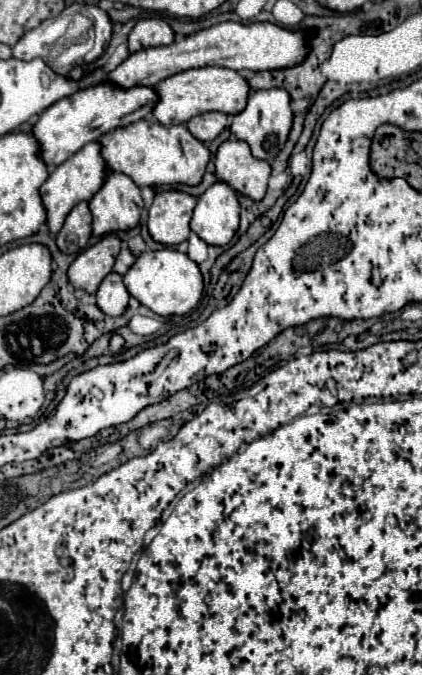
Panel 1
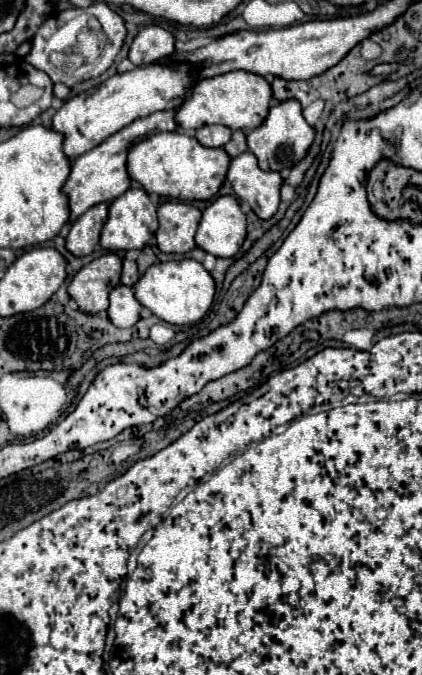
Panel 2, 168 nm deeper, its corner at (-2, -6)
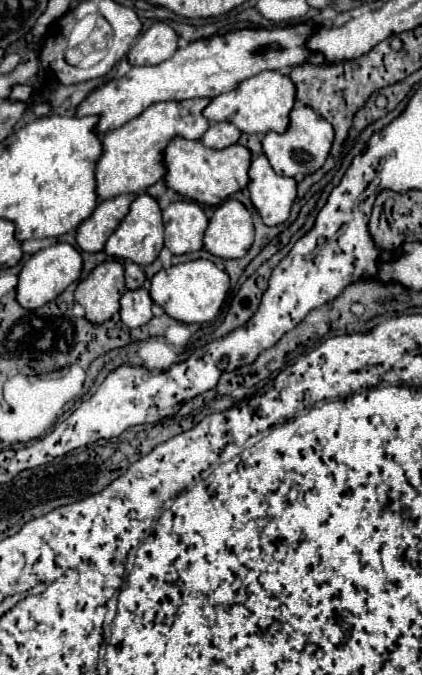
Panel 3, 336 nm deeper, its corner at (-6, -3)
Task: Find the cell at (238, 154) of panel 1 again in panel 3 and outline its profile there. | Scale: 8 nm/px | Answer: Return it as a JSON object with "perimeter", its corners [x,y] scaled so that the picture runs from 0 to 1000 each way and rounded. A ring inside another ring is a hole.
{"perimeter":[[[630,231],[597,237],[588,281],[630,335],[659,335],[682,326],[701,296],[701,267],[654,258]]]}

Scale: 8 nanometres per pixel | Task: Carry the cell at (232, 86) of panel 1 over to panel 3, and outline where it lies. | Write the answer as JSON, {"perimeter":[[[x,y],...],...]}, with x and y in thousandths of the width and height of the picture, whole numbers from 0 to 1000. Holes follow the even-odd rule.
{"perimeter":[[[630,104],[569,121],[559,133],[502,145],[502,151],[483,163],[483,172],[498,181],[550,181],[555,187],[564,187],[569,196],[583,199],[635,199],[635,196],[673,199],[687,181],[697,151],[701,151],[697,121],[664,107]]]}

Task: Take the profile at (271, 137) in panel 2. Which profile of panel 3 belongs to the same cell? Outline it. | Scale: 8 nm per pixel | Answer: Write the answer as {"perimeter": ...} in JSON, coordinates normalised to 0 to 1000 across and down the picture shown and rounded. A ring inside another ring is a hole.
{"perimeter":[[[716,157],[716,160],[697,160],[687,166],[687,187],[673,199],[654,199],[654,196],[635,196],[621,204],[621,216],[626,216],[626,228],[635,231],[645,249],[654,258],[664,261],[730,261],[744,258],[749,252],[758,252],[782,228],[791,210],[791,190],[782,181],[773,181],[768,175],[758,175],[758,169],[749,169],[735,157]]]}

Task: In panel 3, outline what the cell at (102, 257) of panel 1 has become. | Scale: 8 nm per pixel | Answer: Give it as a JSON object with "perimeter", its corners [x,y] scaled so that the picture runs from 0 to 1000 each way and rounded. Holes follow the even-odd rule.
{"perimeter":[[[256,385],[227,394],[218,406],[185,421],[175,441],[194,450],[218,480],[246,480],[284,459],[294,433],[294,391],[284,385]]]}

